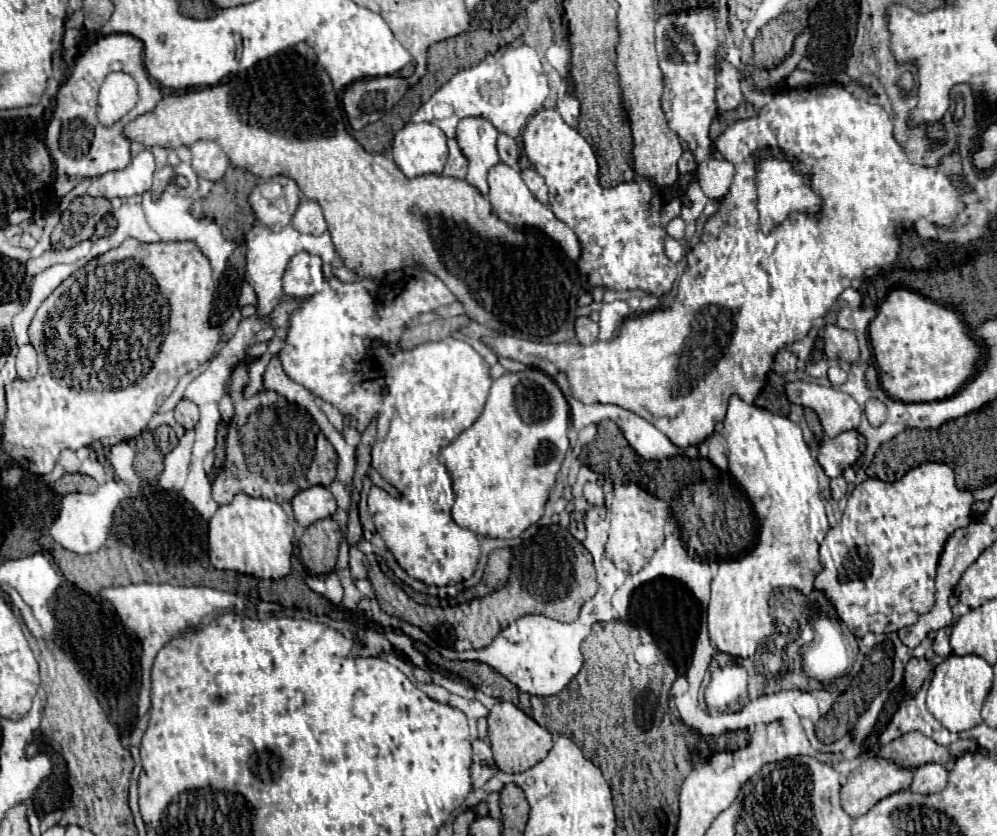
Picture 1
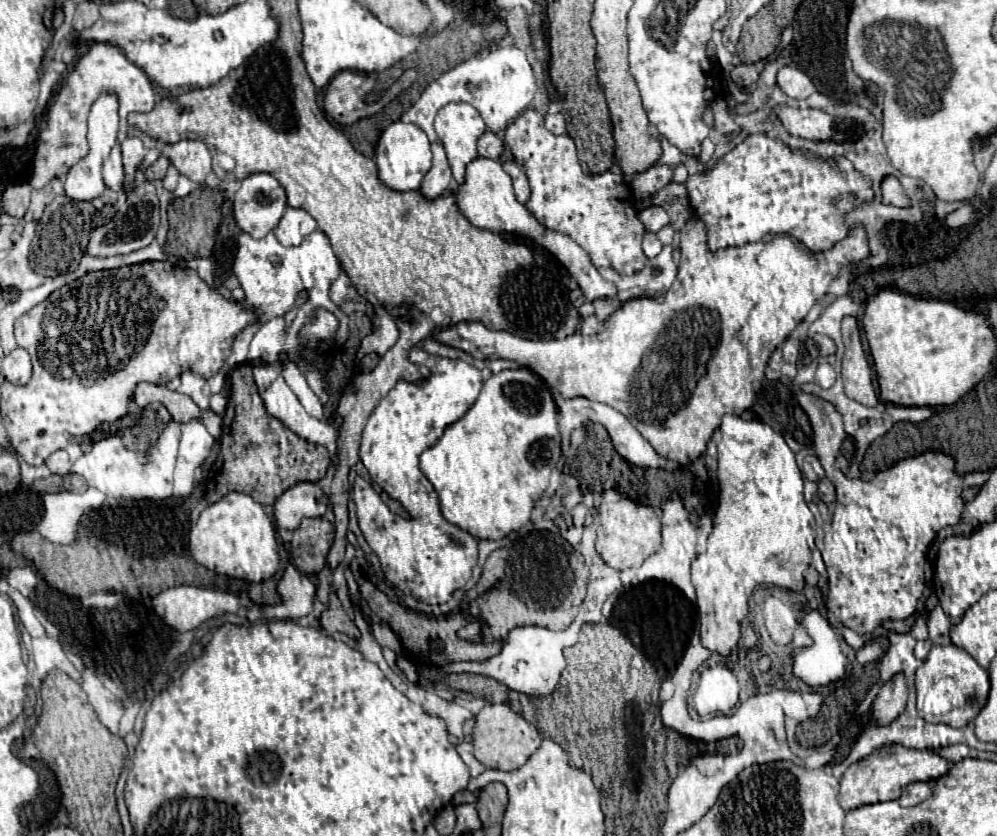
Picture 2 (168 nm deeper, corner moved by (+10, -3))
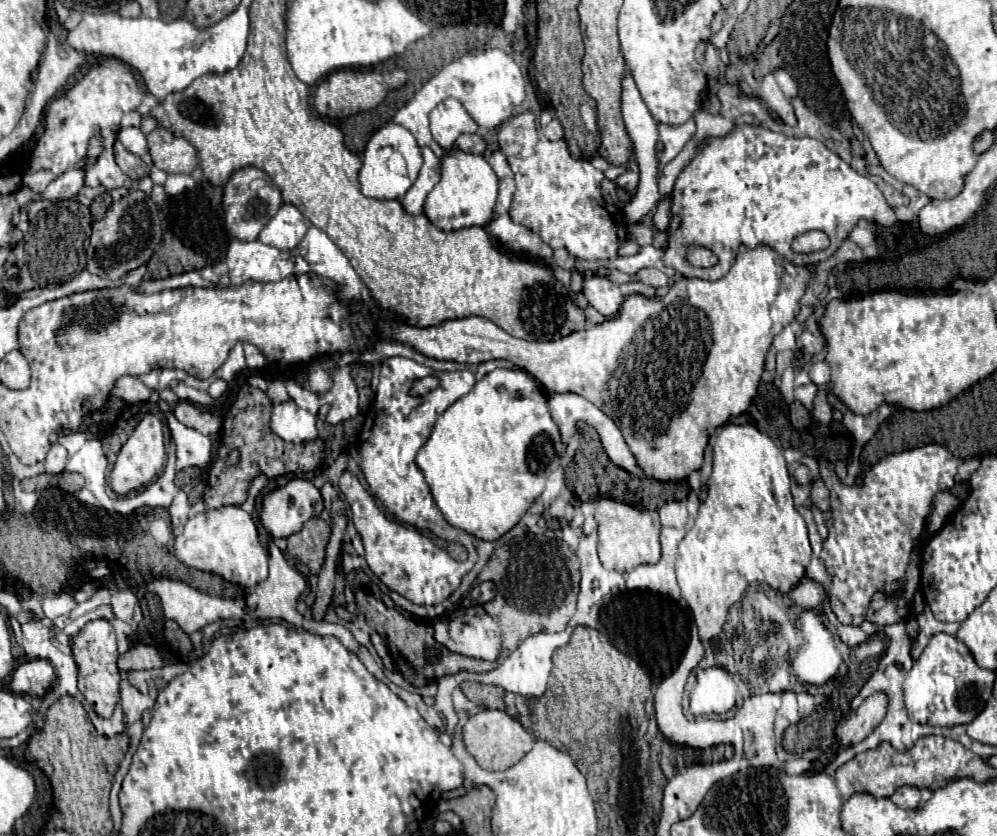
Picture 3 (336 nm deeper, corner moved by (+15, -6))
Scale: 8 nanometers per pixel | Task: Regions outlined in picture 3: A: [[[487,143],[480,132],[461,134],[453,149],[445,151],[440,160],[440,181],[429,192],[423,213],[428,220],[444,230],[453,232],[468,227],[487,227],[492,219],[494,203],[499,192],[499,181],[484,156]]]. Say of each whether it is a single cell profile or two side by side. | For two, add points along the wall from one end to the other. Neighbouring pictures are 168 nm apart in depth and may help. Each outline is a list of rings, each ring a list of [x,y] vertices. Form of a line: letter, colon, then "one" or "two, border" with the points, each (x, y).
A: two, border (454, 147), (461, 148), (470, 153), (483, 155)

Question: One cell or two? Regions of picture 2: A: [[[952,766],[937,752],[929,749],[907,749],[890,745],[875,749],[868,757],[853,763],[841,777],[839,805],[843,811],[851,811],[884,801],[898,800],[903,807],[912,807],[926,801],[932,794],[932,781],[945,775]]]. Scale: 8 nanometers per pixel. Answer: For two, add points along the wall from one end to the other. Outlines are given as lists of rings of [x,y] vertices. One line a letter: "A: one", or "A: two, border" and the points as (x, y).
A: two, border (930, 782), (916, 780), (907, 784), (900, 792), (898, 799)

